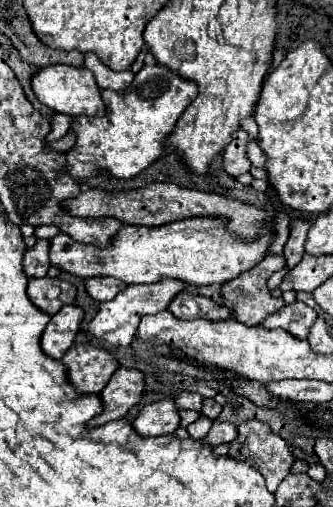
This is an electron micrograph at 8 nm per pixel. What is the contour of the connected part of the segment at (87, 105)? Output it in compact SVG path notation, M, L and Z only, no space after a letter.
M68 64L42 66L38 72L32 74L30 84L32 84L36 98L42 104L46 104L48 108L52 108L54 112L64 112L70 116L76 116L76 114L100 116L100 114L104 114L104 102L100 98L100 88L88 68L76 68L76 66L68 66Z

